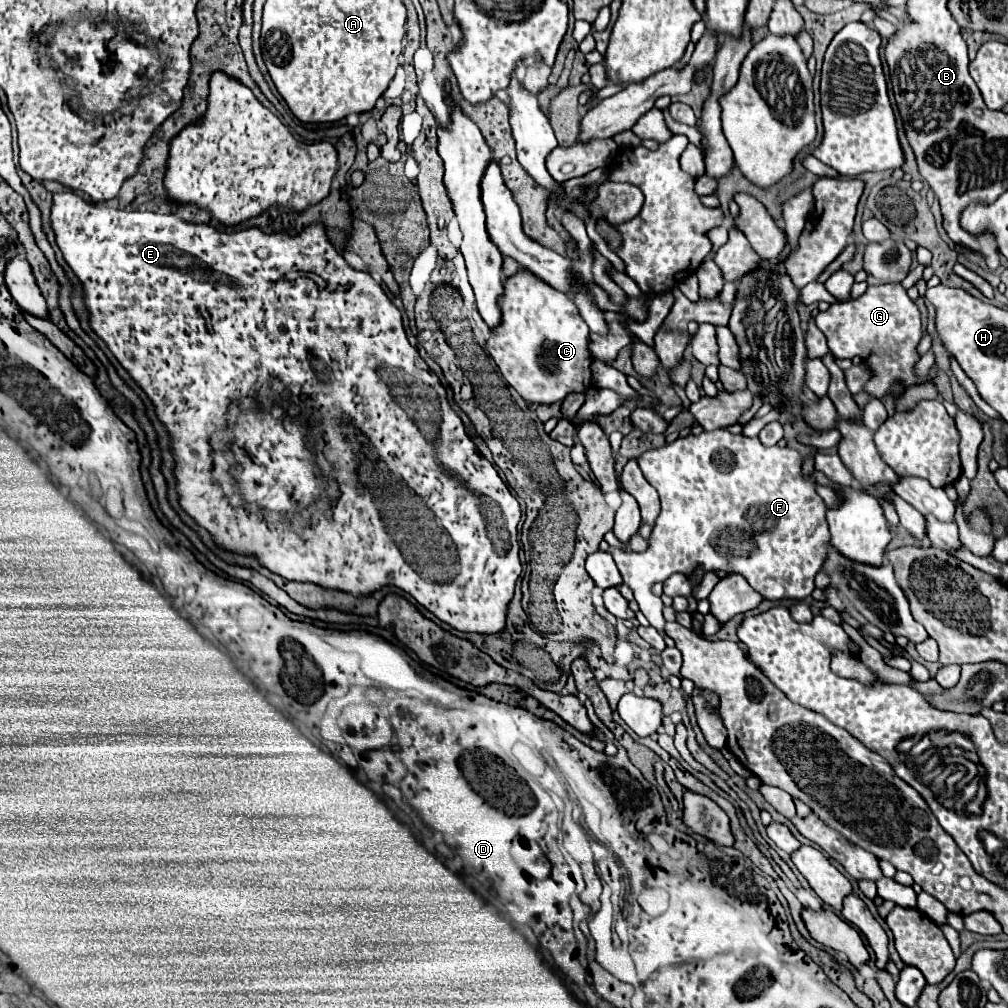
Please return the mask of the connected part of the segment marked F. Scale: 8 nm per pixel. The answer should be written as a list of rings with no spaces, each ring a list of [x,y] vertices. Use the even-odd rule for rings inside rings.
[[[703,431],[699,435],[679,437],[675,443],[661,449],[647,451],[639,457],[639,467],[645,479],[657,489],[661,499],[661,513],[655,521],[649,549],[645,553],[631,553],[615,549],[613,557],[621,571],[623,583],[635,593],[639,611],[651,626],[663,631],[666,620],[664,604],[652,592],[653,583],[665,581],[673,573],[689,575],[695,565],[711,565],[711,569],[741,573],[763,599],[805,599],[813,593],[813,579],[827,557],[829,529],[825,521],[825,503],[815,493],[815,483],[837,485],[819,471],[801,477],[801,455],[788,447],[763,447],[757,437],[733,435],[729,431]]]

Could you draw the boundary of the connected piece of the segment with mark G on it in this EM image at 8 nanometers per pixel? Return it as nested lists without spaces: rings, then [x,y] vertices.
[[[901,283],[867,287],[857,299],[831,303],[827,311],[819,311],[815,323],[825,333],[835,357],[853,359],[859,355],[871,367],[873,375],[865,385],[865,391],[873,397],[883,397],[895,381],[901,381],[905,387],[923,381],[913,373],[913,367],[919,361],[915,347],[921,339],[921,315]]]

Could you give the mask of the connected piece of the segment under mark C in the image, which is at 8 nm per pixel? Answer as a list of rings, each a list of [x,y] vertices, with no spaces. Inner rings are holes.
[[[519,267],[515,275],[507,277],[503,283],[503,295],[499,297],[501,323],[489,329],[489,355],[495,359],[503,379],[531,403],[555,403],[563,401],[569,393],[583,393],[591,387],[591,363],[593,357],[587,349],[589,329],[581,319],[573,299],[567,293],[561,293],[549,287],[543,279],[537,279],[529,269]]]

